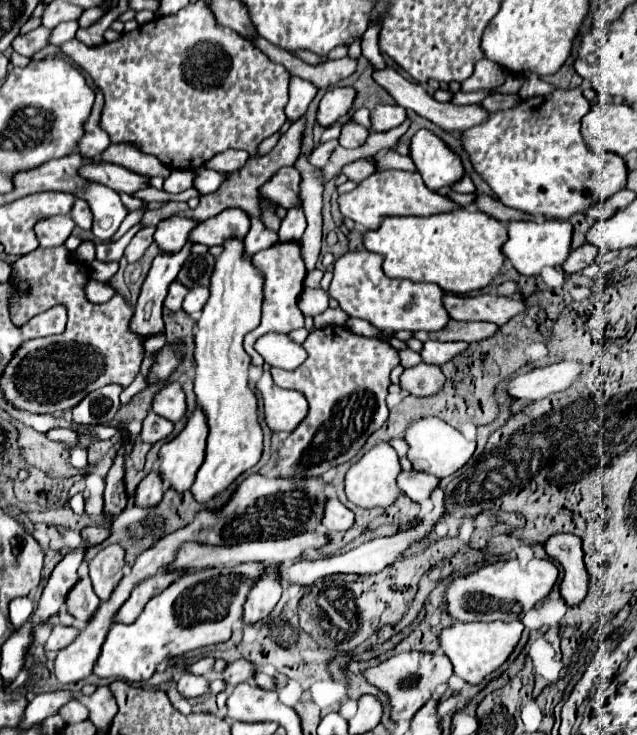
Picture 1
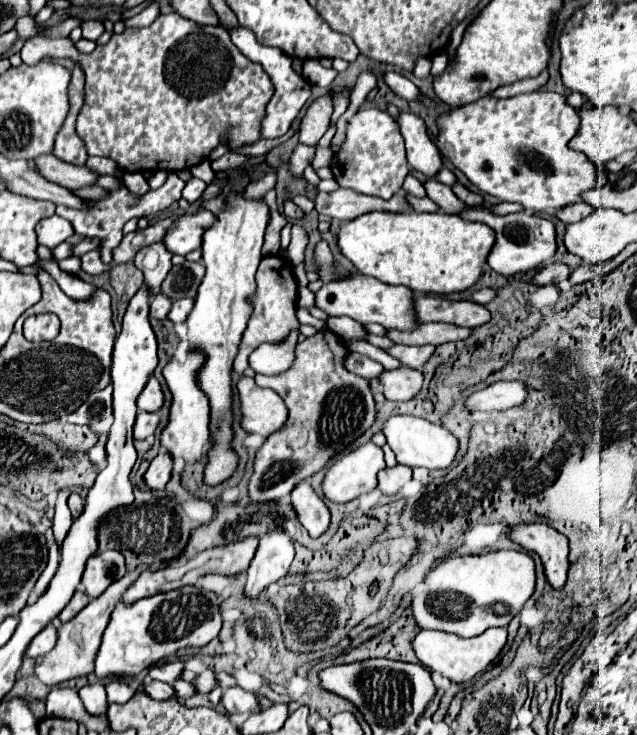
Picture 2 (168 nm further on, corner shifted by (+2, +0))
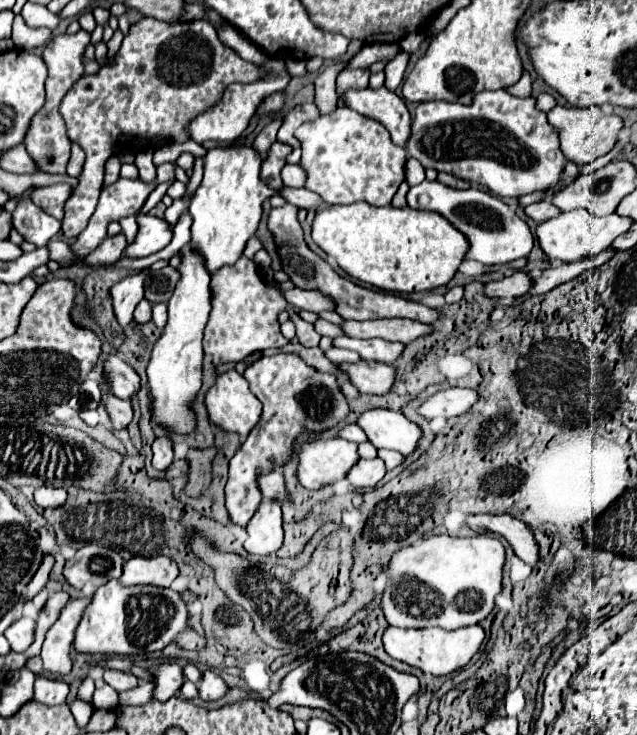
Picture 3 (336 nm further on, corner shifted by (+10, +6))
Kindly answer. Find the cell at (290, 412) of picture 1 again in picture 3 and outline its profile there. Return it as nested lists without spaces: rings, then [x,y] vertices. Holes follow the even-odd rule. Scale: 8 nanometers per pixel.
[[[237,370],[223,372],[205,396],[209,418],[215,426],[247,436],[259,422],[263,408]]]

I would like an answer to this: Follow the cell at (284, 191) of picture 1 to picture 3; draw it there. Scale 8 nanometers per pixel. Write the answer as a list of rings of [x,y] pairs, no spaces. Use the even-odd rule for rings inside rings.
[[[287,204],[285,208],[273,208],[269,214],[269,230],[275,234],[275,242],[279,246],[279,256],[283,260],[283,270],[289,274],[293,284],[297,288],[305,290],[321,290],[323,294],[329,294],[337,302],[337,312],[345,320],[371,320],[383,318],[409,318],[409,320],[419,320],[419,322],[437,322],[441,312],[437,308],[429,308],[425,304],[405,300],[397,294],[375,290],[375,288],[363,288],[343,276],[339,276],[321,256],[317,256],[307,242],[303,240],[303,228],[297,220],[297,206]]]

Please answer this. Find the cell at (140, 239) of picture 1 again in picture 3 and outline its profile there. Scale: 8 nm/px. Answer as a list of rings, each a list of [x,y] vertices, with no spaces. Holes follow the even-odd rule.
[[[117,234],[117,236],[109,236],[105,238],[105,242],[101,242],[101,246],[97,246],[97,250],[93,250],[89,256],[87,256],[87,262],[97,268],[101,264],[113,264],[121,258],[123,250],[127,246],[127,240],[125,240],[125,234]]]

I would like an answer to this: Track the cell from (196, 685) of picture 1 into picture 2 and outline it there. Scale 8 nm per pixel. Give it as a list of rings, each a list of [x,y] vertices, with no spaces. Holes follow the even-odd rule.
[[[147,676],[141,678],[141,682],[137,682],[137,684],[141,684],[143,692],[145,692],[149,698],[153,698],[153,700],[167,700],[167,698],[171,698],[171,696],[175,694],[169,684],[151,680],[151,678],[147,678]]]

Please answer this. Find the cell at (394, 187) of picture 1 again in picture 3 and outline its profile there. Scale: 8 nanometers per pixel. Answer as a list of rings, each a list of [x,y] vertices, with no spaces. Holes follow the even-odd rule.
[[[281,188],[279,192],[281,192],[281,196],[287,202],[291,202],[291,204],[295,204],[299,208],[305,208],[305,210],[317,208],[319,204],[323,204],[323,200],[319,198],[319,194],[311,192],[309,188]]]

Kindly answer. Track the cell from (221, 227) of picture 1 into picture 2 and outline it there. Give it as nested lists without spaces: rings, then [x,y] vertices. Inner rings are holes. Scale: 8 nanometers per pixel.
[[[201,210],[197,214],[183,214],[181,218],[177,218],[173,222],[169,232],[163,236],[161,242],[165,244],[165,250],[169,250],[171,254],[179,254],[179,256],[199,250],[201,236],[203,236],[205,228],[209,228],[209,224],[213,224],[213,218],[215,216],[207,210]]]

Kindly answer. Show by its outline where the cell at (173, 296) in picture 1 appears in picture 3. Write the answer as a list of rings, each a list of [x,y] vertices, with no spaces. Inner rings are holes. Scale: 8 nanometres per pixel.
[[[141,300],[139,304],[137,304],[137,308],[135,308],[135,322],[139,322],[139,324],[143,324],[143,322],[149,322],[151,320],[151,308],[153,308],[153,304],[149,302],[149,300]]]

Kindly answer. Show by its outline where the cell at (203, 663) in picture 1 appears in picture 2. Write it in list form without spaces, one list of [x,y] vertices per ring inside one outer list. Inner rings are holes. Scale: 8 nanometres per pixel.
[[[169,662],[169,664],[159,664],[159,666],[153,666],[147,674],[153,678],[153,680],[161,680],[161,682],[167,682],[167,684],[173,684],[179,674],[183,670],[183,664],[181,662]]]

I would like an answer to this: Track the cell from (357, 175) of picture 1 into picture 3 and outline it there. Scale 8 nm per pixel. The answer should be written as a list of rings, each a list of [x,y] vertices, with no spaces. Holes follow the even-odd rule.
[[[286,164],[281,171],[281,178],[286,187],[303,187],[306,176],[305,170],[298,164]]]

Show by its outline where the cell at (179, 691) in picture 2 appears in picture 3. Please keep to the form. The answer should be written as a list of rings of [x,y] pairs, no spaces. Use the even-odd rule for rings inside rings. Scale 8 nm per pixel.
[[[145,682],[131,690],[119,694],[119,705],[121,706],[140,706],[152,700],[152,693],[155,684]]]

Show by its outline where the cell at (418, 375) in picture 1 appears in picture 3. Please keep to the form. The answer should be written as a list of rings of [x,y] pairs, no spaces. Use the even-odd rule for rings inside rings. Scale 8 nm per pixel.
[[[359,362],[359,364],[341,364],[351,378],[351,382],[361,390],[361,394],[387,394],[393,384],[397,370],[391,364],[383,362]]]

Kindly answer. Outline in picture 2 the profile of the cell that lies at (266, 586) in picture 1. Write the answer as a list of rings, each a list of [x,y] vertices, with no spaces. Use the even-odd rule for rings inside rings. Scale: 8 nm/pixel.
[[[277,528],[277,532],[267,532],[265,536],[261,536],[255,558],[251,560],[247,570],[245,592],[251,598],[259,596],[265,590],[265,586],[277,582],[281,576],[287,574],[293,556],[295,552],[291,536],[283,528]]]

